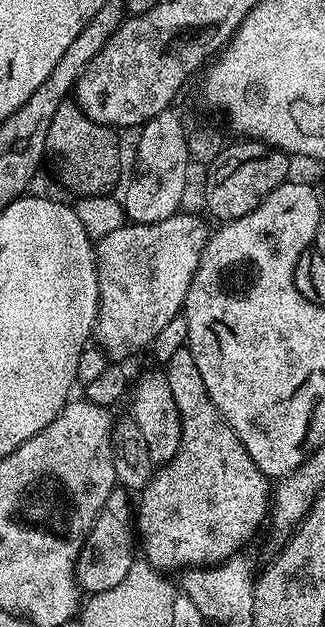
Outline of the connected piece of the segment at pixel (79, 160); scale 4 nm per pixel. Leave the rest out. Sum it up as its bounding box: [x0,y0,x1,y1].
[47,100,123,197]

